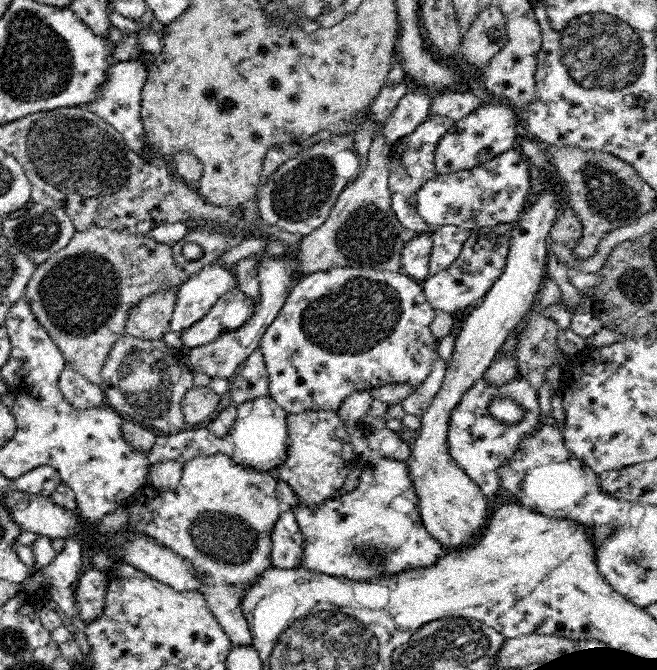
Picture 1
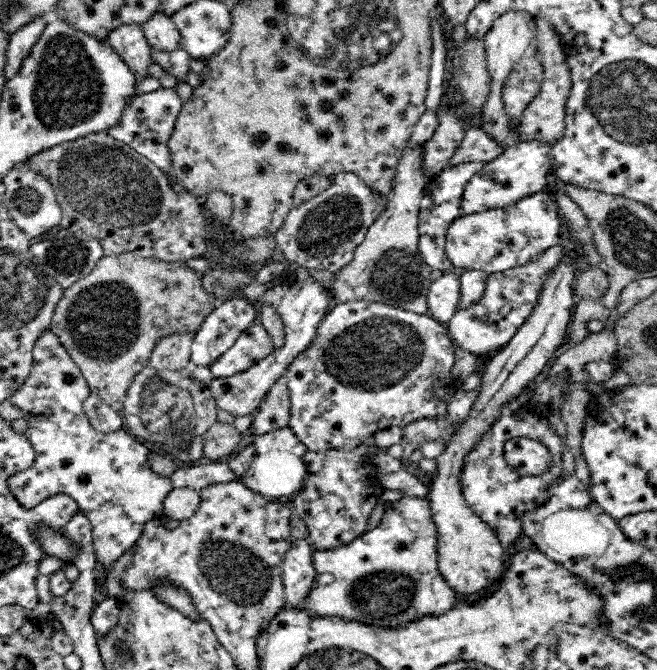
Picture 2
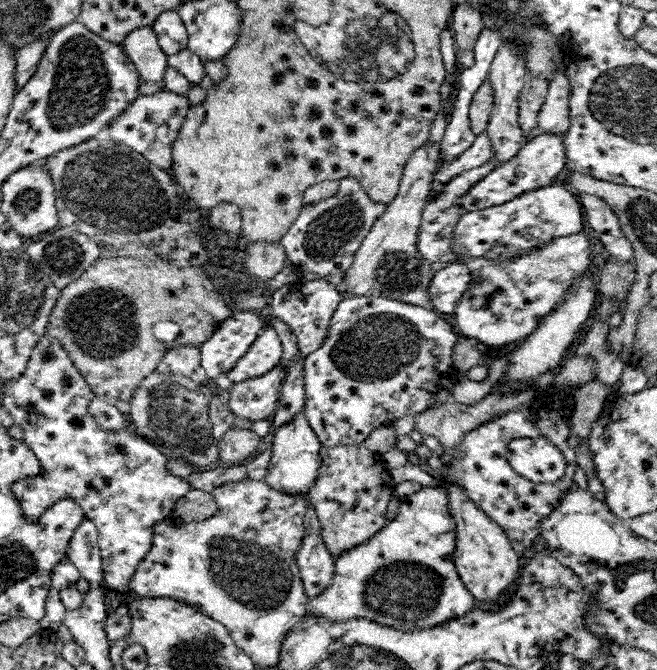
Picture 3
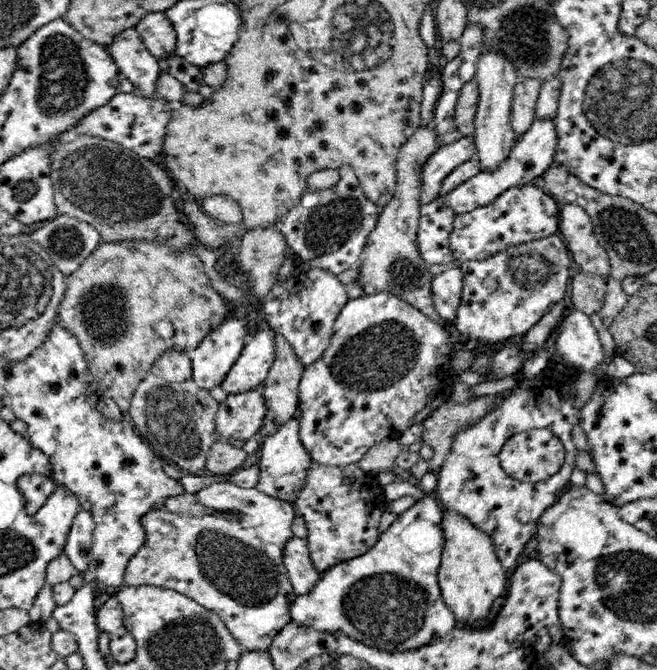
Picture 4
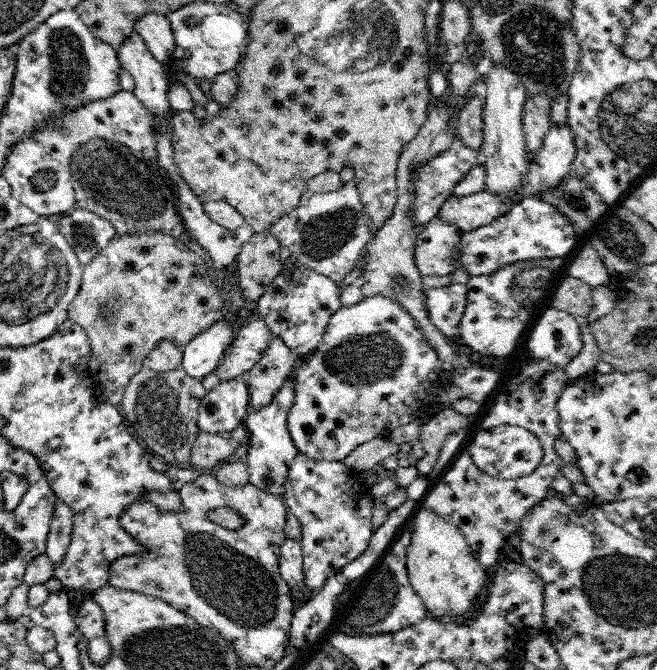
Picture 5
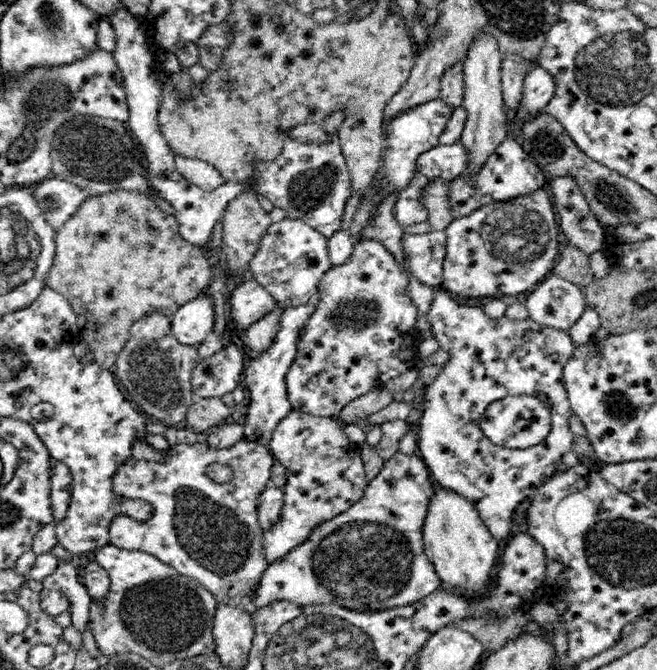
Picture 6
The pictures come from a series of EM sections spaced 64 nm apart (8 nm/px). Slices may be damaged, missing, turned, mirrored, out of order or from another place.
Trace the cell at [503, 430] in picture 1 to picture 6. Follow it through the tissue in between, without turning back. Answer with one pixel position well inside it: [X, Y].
[489, 360]

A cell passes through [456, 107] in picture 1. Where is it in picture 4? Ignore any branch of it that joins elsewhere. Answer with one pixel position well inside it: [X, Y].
[446, 159]

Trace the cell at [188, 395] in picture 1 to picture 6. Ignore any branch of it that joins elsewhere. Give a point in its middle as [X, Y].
[207, 414]

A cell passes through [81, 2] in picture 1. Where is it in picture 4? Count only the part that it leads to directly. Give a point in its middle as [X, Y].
[136, 65]

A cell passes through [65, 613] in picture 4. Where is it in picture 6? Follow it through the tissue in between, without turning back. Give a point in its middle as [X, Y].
[65, 579]

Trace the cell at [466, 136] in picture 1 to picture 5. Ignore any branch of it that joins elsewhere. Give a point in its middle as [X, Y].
[554, 162]

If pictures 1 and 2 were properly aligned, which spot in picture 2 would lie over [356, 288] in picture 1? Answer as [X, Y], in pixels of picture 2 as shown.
[380, 327]

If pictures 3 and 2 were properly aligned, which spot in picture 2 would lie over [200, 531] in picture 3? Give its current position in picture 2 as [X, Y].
[186, 527]

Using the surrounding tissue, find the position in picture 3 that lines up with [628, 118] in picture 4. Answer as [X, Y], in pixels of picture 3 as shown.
[637, 121]

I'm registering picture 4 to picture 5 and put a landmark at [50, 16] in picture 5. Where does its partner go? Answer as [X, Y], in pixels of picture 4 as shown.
[44, 24]

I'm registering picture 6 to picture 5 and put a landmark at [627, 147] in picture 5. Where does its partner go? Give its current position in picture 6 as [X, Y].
[597, 91]

